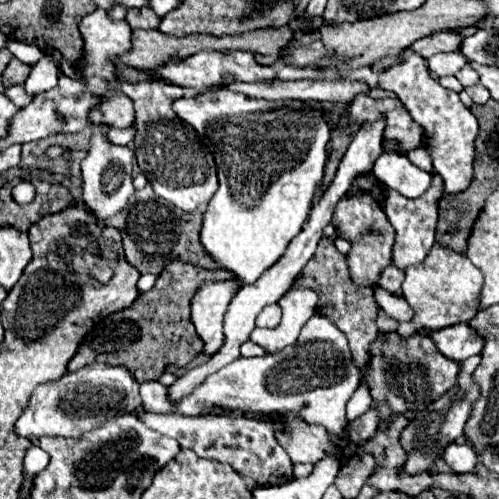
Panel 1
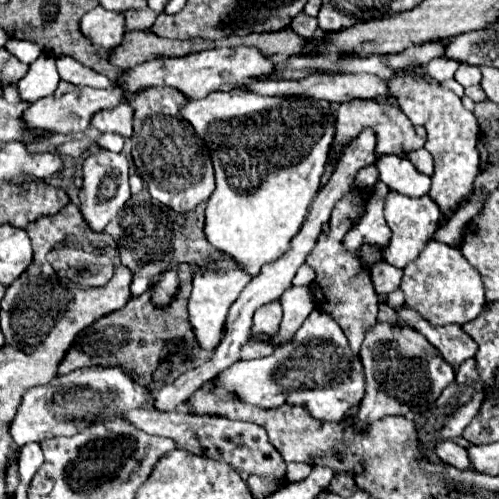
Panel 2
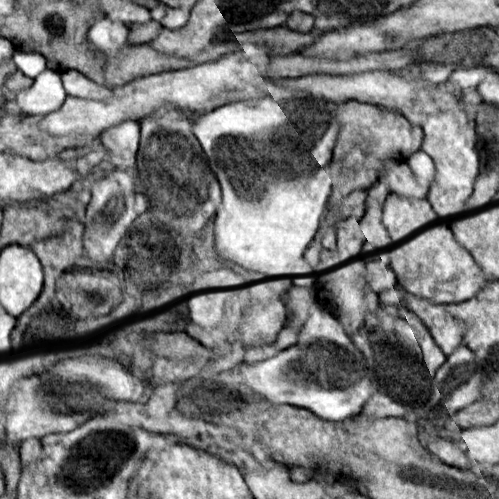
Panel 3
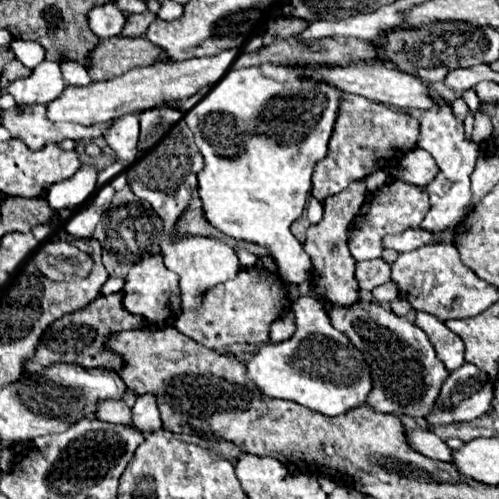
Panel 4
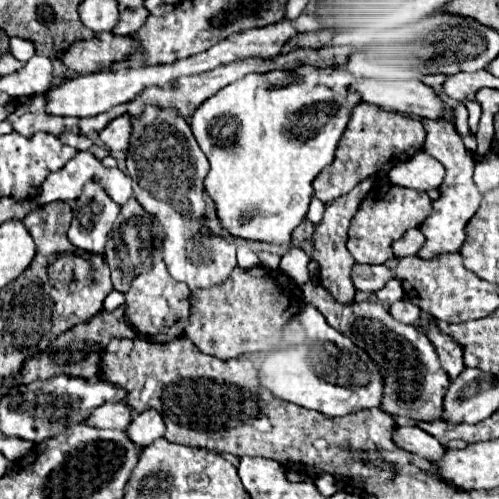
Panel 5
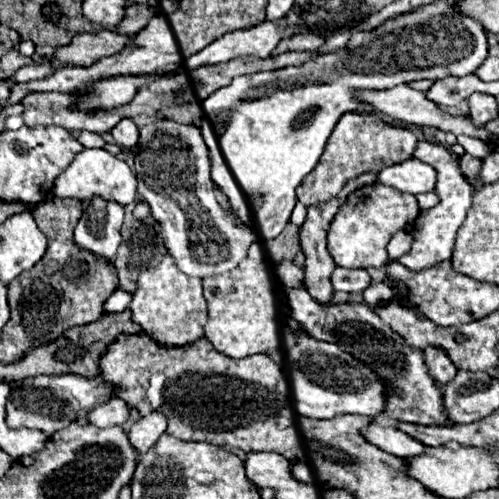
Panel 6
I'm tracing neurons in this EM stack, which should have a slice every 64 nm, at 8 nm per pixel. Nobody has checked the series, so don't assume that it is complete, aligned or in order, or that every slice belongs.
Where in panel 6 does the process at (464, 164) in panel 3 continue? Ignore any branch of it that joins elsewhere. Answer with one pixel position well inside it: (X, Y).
(435, 231)

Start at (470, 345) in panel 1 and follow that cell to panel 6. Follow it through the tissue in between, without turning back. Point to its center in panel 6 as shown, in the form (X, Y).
(444, 372)

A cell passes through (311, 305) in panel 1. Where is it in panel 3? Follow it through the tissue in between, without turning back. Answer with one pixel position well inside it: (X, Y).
(300, 300)

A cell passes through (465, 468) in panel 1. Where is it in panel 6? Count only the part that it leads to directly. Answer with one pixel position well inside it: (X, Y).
(389, 439)

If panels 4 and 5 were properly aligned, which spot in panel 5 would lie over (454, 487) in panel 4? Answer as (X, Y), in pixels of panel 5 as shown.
(456, 489)

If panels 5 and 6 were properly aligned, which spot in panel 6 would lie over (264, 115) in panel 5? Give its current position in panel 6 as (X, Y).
(251, 120)

